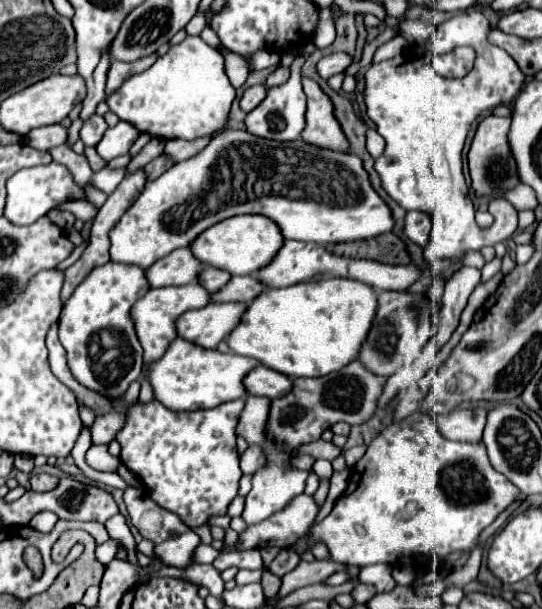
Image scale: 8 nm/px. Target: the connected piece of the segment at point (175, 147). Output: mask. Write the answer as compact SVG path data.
M200 138L194 142L184 142L184 140L168 140L164 146L162 156L170 158L174 164L184 162L186 158L192 158L194 154L198 154L206 144L210 142L210 138Z

